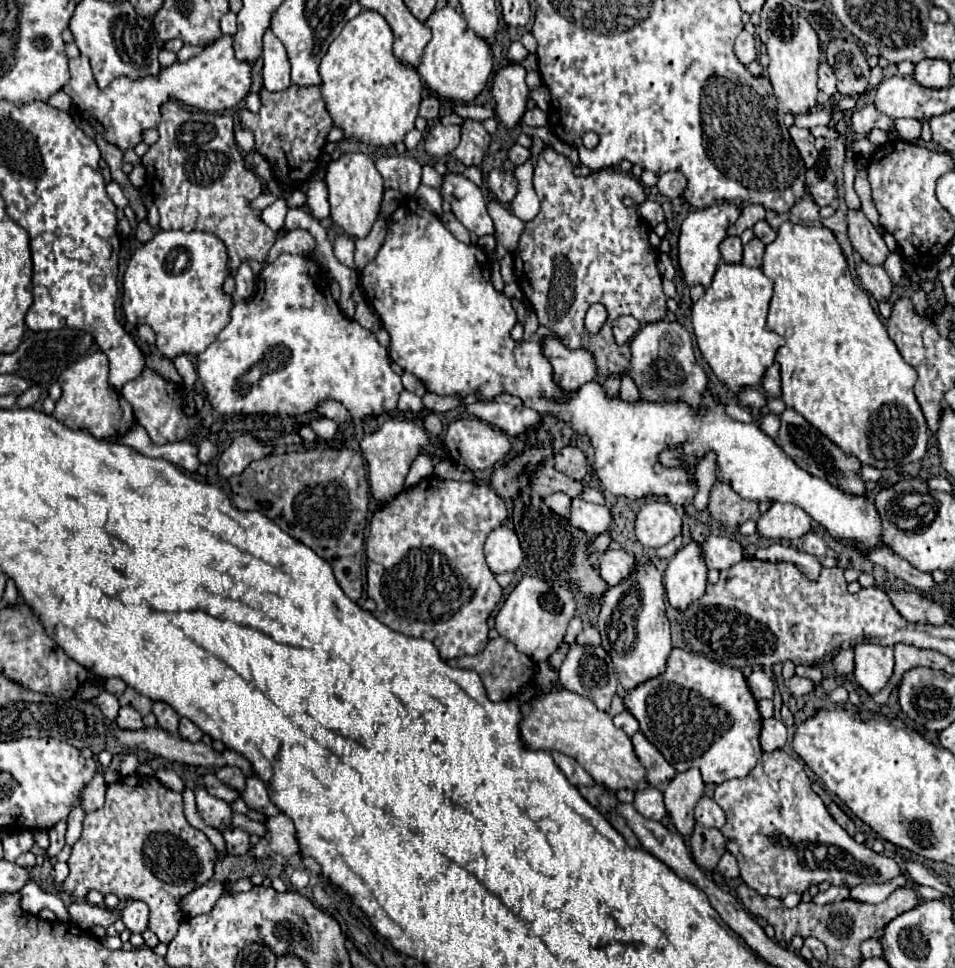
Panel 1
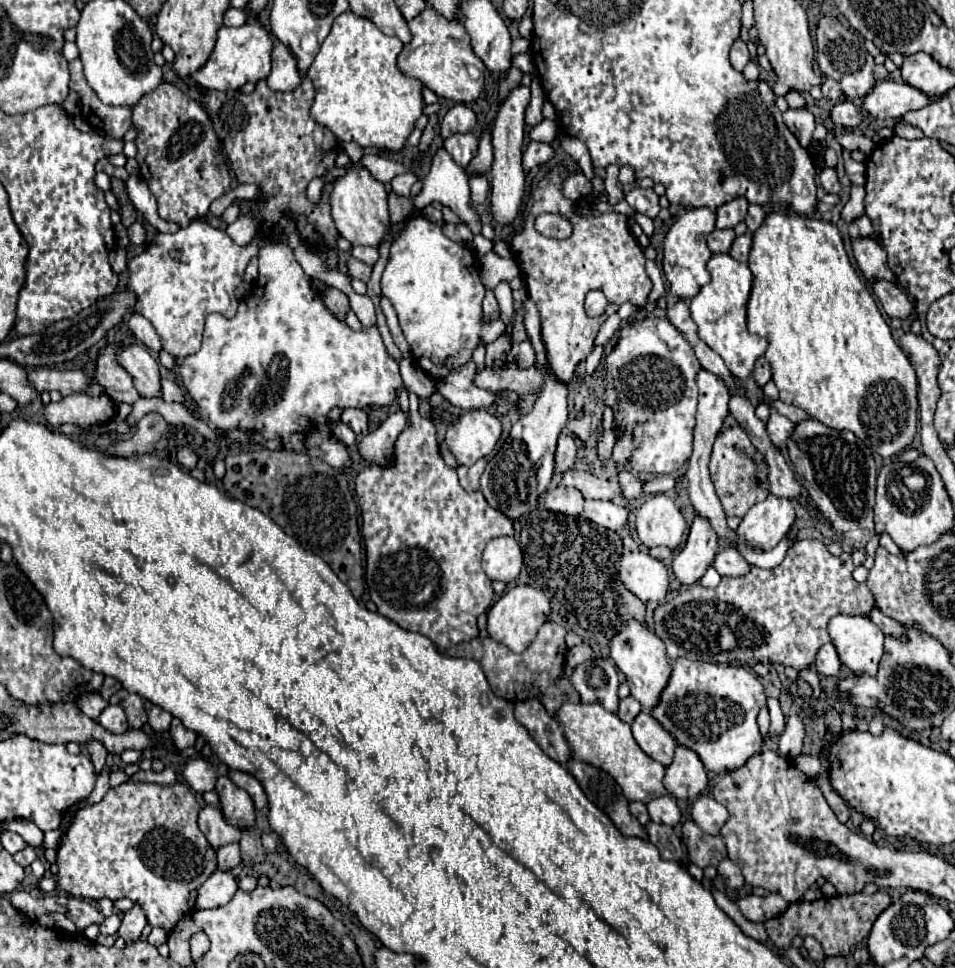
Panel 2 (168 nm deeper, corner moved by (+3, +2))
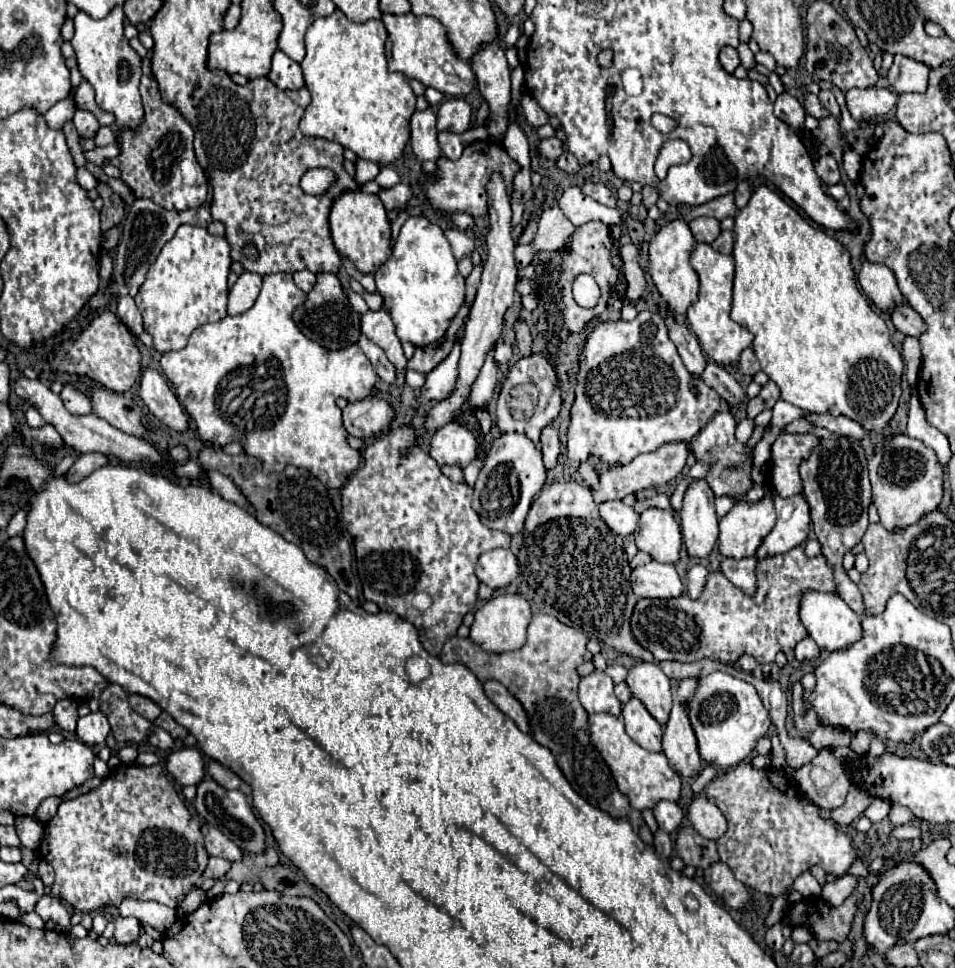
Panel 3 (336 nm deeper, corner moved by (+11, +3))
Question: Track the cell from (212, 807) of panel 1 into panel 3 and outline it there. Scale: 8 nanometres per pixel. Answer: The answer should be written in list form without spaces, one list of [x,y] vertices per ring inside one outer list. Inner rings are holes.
[[[206,825],[206,835],[204,835],[204,845],[206,845],[206,851],[210,855],[216,855],[216,857],[224,857],[224,859],[230,859],[230,861],[238,861],[242,859],[242,851],[236,843],[232,843],[218,827],[214,825]]]

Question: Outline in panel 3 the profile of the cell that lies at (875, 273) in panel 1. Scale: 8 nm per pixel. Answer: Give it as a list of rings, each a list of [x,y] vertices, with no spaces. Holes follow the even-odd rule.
[[[906,303],[894,307],[892,313],[890,313],[890,319],[892,319],[894,327],[896,327],[898,331],[902,331],[904,335],[914,335],[914,337],[918,337],[918,335],[924,331],[924,321],[922,321],[922,317],[920,317],[910,305],[906,305]]]

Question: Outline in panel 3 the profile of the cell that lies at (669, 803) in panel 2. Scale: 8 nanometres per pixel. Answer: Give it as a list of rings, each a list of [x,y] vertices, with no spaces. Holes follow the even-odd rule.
[[[660,801],[660,803],[656,803],[656,807],[652,811],[658,821],[658,827],[664,829],[666,833],[672,833],[674,829],[678,829],[678,825],[684,817],[682,809],[674,801]]]

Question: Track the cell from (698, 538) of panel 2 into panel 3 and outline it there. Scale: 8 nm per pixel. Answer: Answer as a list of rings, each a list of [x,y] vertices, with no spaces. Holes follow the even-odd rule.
[[[704,479],[688,487],[680,511],[680,525],[688,557],[708,557],[718,539],[718,519],[714,511],[714,493]]]

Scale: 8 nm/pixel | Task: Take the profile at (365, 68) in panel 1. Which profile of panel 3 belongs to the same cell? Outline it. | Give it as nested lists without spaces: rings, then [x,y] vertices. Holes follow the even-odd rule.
[[[338,9],[310,25],[306,33],[306,57],[300,63],[312,95],[300,119],[304,135],[336,141],[352,149],[360,159],[374,163],[390,163],[402,155],[410,139],[410,117],[416,111],[416,95],[404,75],[388,71],[384,55],[386,37],[388,31],[382,21],[352,23]]]

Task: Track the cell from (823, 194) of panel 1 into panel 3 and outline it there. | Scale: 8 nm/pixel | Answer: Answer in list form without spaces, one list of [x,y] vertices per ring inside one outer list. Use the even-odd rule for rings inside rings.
[[[826,155],[818,161],[816,165],[816,173],[818,177],[826,183],[826,185],[836,185],[840,183],[840,169],[838,169],[838,163],[834,161],[832,155]]]

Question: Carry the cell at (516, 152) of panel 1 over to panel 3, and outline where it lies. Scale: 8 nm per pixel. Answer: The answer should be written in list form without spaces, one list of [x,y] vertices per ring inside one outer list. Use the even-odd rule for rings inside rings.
[[[550,137],[550,139],[542,139],[536,149],[538,149],[538,155],[546,159],[558,159],[562,153],[562,143],[556,137]]]

